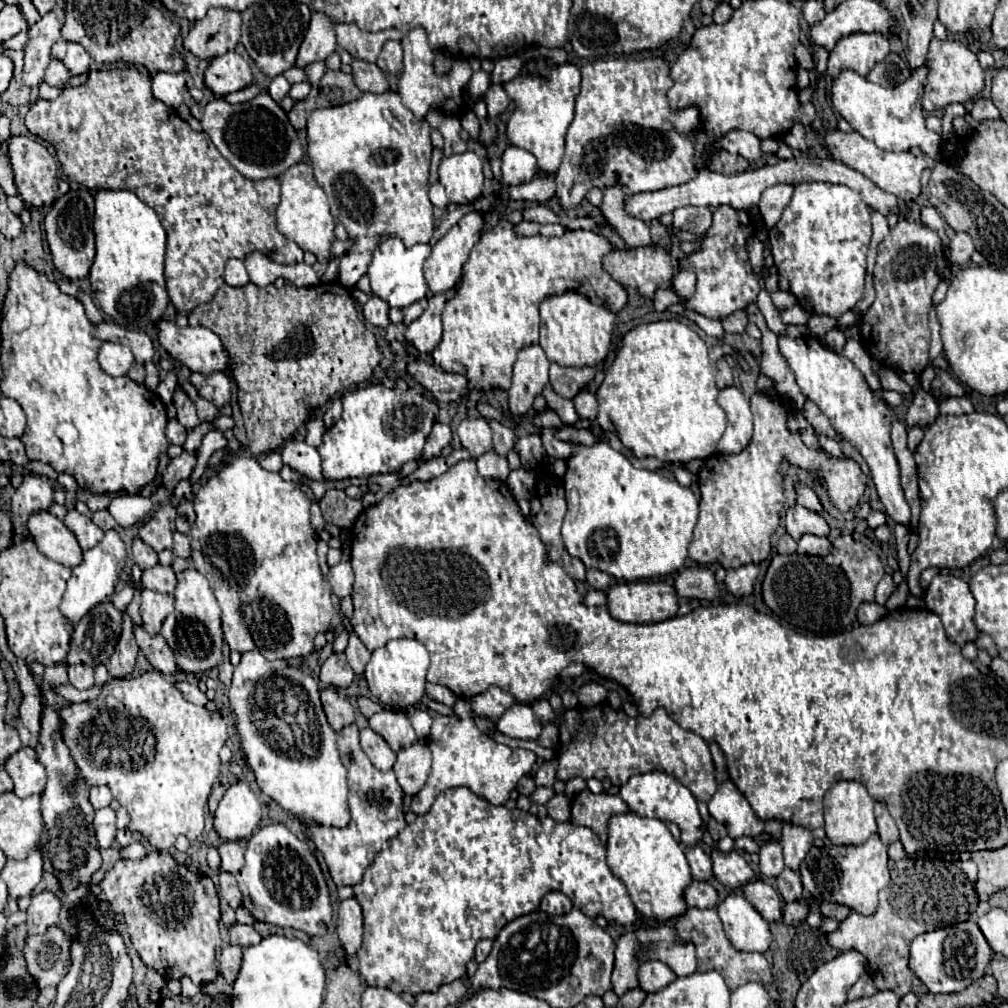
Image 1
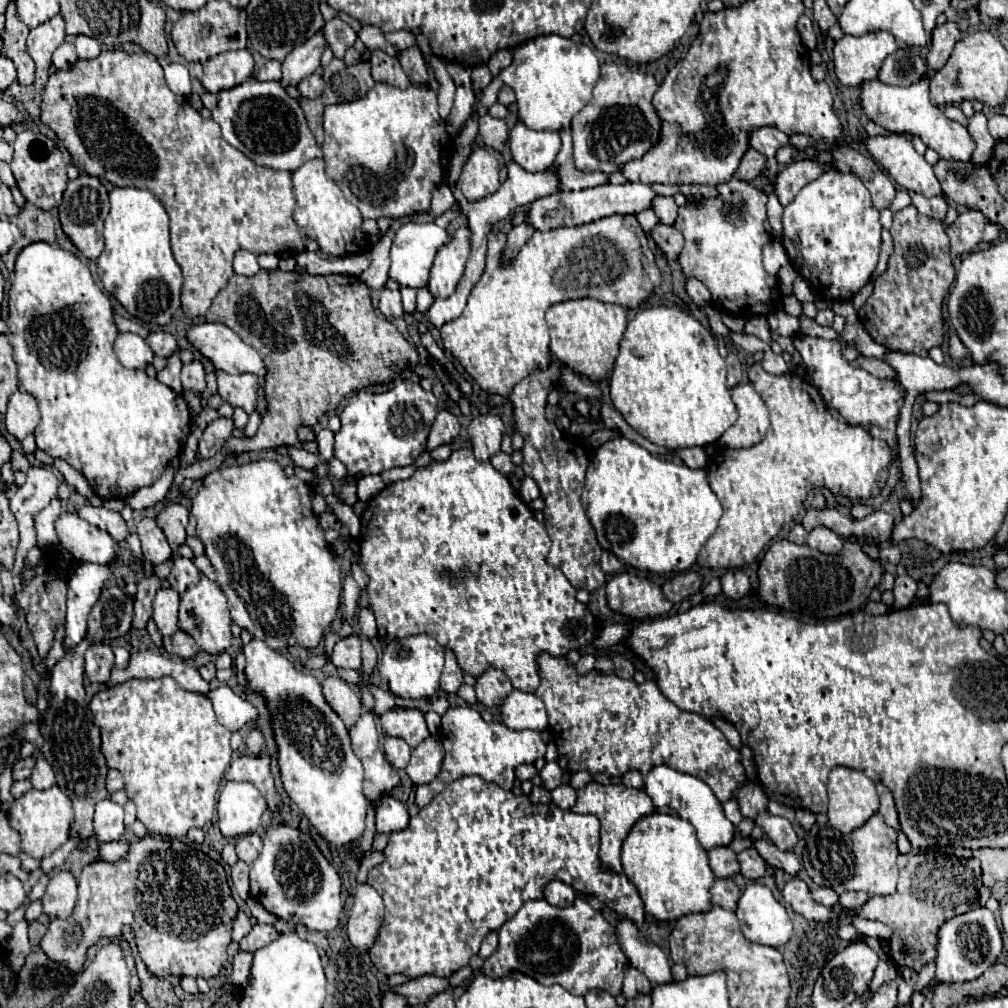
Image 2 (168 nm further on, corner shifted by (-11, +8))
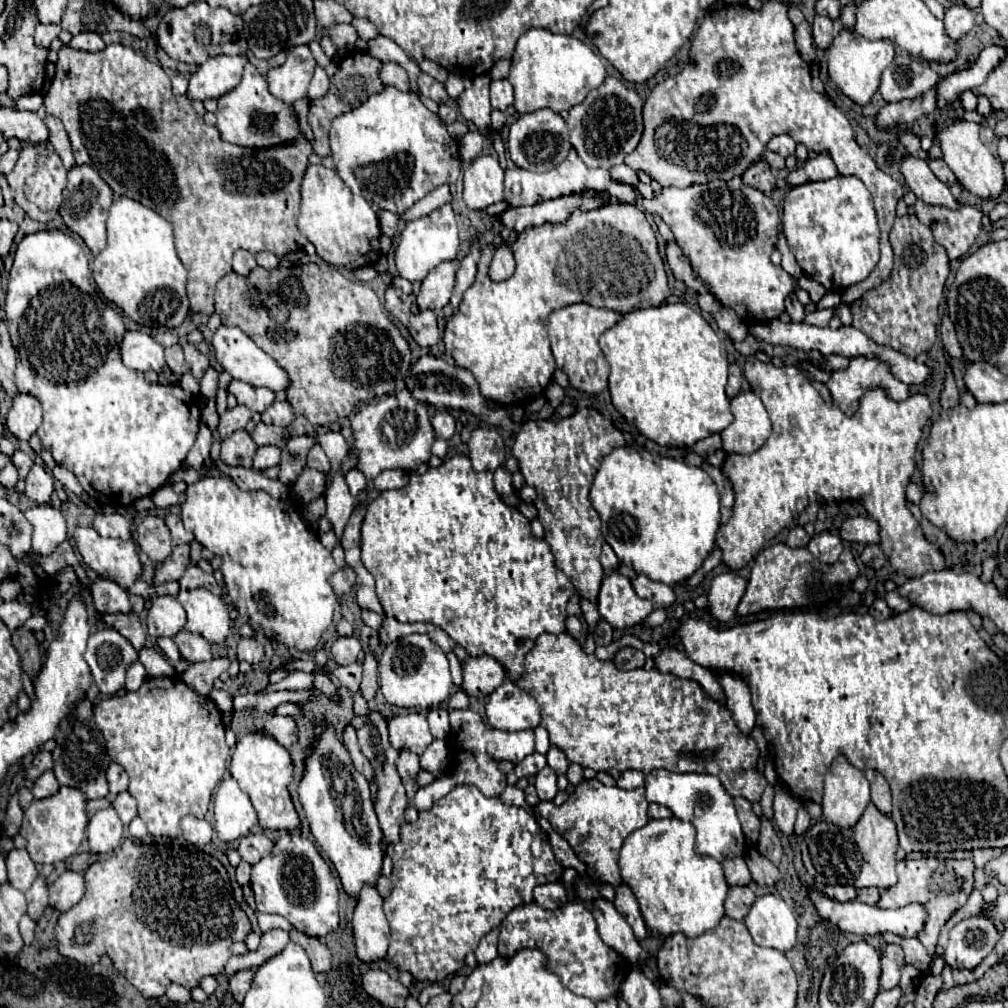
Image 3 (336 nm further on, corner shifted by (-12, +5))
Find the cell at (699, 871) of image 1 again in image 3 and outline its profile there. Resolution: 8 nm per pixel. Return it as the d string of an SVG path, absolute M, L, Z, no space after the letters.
M736 857L736 859L726 859L722 863L724 867L724 875L726 875L726 881L730 887L734 885L750 885L752 883L752 875L748 871L748 865L742 857Z

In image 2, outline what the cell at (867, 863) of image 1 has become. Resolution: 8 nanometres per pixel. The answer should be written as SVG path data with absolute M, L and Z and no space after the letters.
M881 814L871 816L867 824L853 830L851 834L841 834L833 828L821 828L813 838L807 840L809 858L815 870L815 882L819 886L829 886L837 894L863 890L871 896L889 896L895 892L897 884L897 830L889 828Z

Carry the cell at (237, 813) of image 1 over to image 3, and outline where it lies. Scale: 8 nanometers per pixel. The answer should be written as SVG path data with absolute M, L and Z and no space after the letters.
M226 777L214 797L214 819L220 841L236 841L250 833L258 823L258 815L250 797L238 787L234 777Z

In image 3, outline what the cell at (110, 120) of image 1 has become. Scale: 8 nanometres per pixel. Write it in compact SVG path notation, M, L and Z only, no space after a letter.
M120 43L106 45L102 51L76 51L68 45L62 45L58 51L58 61L56 61L56 75L52 81L50 91L46 93L46 111L48 115L54 115L62 119L70 141L72 141L72 151L76 157L76 163L88 163L110 187L116 195L130 197L134 201L140 201L144 207L154 209L160 217L164 217L172 227L174 227L174 239L176 239L176 251L184 267L188 269L188 299L190 299L190 309L192 313L204 313L212 315L214 313L214 287L218 279L222 279L228 271L232 271L232 255L236 249L246 249L250 253L258 251L272 251L274 255L282 257L288 251L298 249L298 227L296 227L296 217L300 209L300 183L308 167L308 157L312 153L312 143L300 133L292 143L282 143L276 147L268 149L250 149L250 147L240 147L224 141L218 133L216 127L208 127L204 119L192 109L192 101L188 97L178 97L170 89L170 77L164 73L164 69L158 63L150 63L144 55L134 53L130 47L124 47Z

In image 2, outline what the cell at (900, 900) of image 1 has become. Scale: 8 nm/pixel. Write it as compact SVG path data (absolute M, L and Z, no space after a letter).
M927 852L927 854L905 854L899 856L899 882L897 892L891 896L871 896L865 906L859 910L859 918L877 920L893 928L893 936L889 938L889 962L895 968L911 968L919 972L925 964L935 960L935 944L937 944L937 930L943 922L953 916L965 914L975 908L979 900L979 876L981 876L981 862L977 858L957 858L945 856L941 852Z

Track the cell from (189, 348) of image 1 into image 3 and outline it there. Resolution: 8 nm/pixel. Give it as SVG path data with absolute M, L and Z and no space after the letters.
M220 327L216 333L214 333L214 339L212 339L212 345L214 345L214 353L216 353L216 359L218 363L238 381L244 381L244 383L250 383L252 387L268 387L272 391L286 391L290 387L290 379L286 375L286 371L266 353L262 351L242 329L238 327Z

